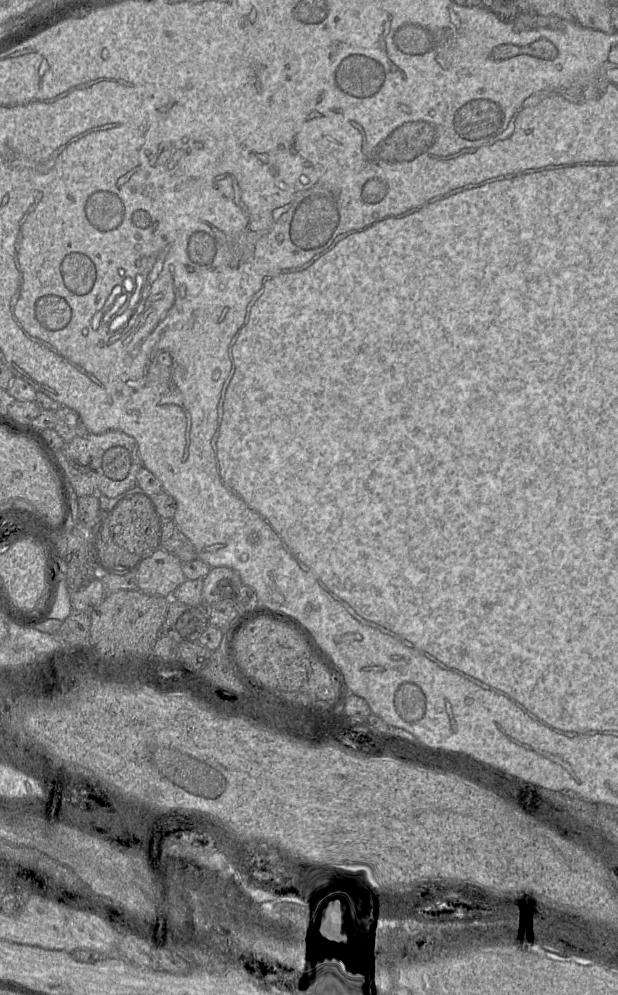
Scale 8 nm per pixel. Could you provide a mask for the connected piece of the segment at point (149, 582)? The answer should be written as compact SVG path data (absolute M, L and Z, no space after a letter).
M162 548L146 558L136 573L141 592L164 598L172 598L176 589L187 580L181 560Z

